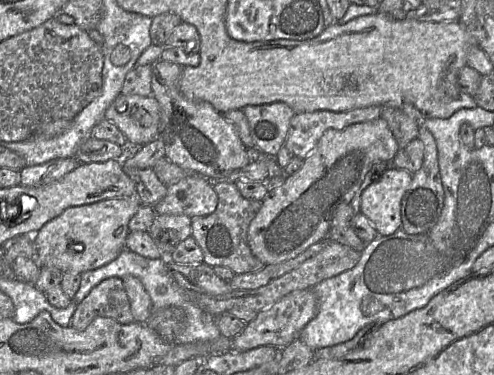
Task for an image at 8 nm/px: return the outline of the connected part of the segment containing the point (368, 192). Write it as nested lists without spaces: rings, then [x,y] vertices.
[[[392,168],[363,191],[360,213],[369,219],[378,236],[390,236],[401,228],[401,200],[411,181],[410,172]]]

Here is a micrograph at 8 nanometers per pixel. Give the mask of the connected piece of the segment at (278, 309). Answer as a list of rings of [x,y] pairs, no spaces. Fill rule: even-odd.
[[[311,289],[291,292],[270,307],[257,313],[255,319],[233,338],[230,351],[244,352],[260,346],[282,349],[298,339],[301,330],[316,315],[317,309],[318,300]]]

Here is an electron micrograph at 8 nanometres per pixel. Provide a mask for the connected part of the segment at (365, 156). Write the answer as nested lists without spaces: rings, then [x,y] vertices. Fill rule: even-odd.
[[[381,117],[353,124],[342,130],[325,131],[313,151],[304,159],[301,168],[284,178],[281,185],[269,190],[261,201],[261,207],[248,228],[247,241],[252,254],[263,266],[279,264],[327,239],[333,217],[341,206],[351,202],[372,165],[380,161],[392,161],[399,149],[387,122]]]

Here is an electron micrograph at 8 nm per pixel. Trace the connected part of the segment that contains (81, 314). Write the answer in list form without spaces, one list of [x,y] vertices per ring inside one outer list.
[[[108,278],[96,285],[77,305],[70,327],[84,330],[97,317],[111,318],[123,325],[134,322],[130,302],[120,278]]]

